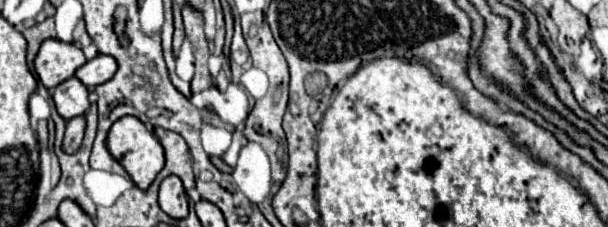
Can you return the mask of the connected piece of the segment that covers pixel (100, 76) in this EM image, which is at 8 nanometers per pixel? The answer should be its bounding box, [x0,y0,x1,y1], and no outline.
[76,54,116,88]

